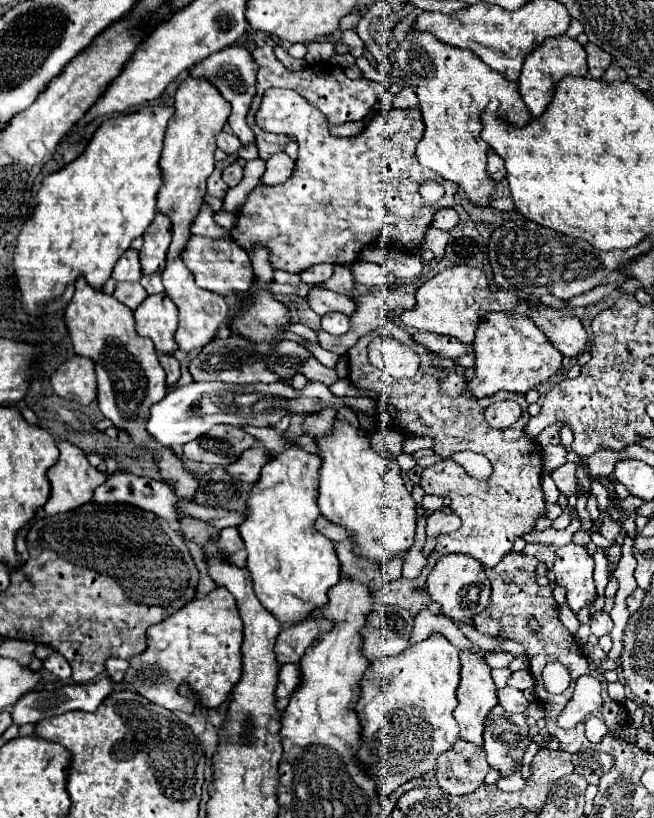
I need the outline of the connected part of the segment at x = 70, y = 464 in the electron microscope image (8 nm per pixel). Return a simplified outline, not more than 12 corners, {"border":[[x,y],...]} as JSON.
{"border":[[69,442],[49,470],[49,516],[91,502],[107,474]]}

